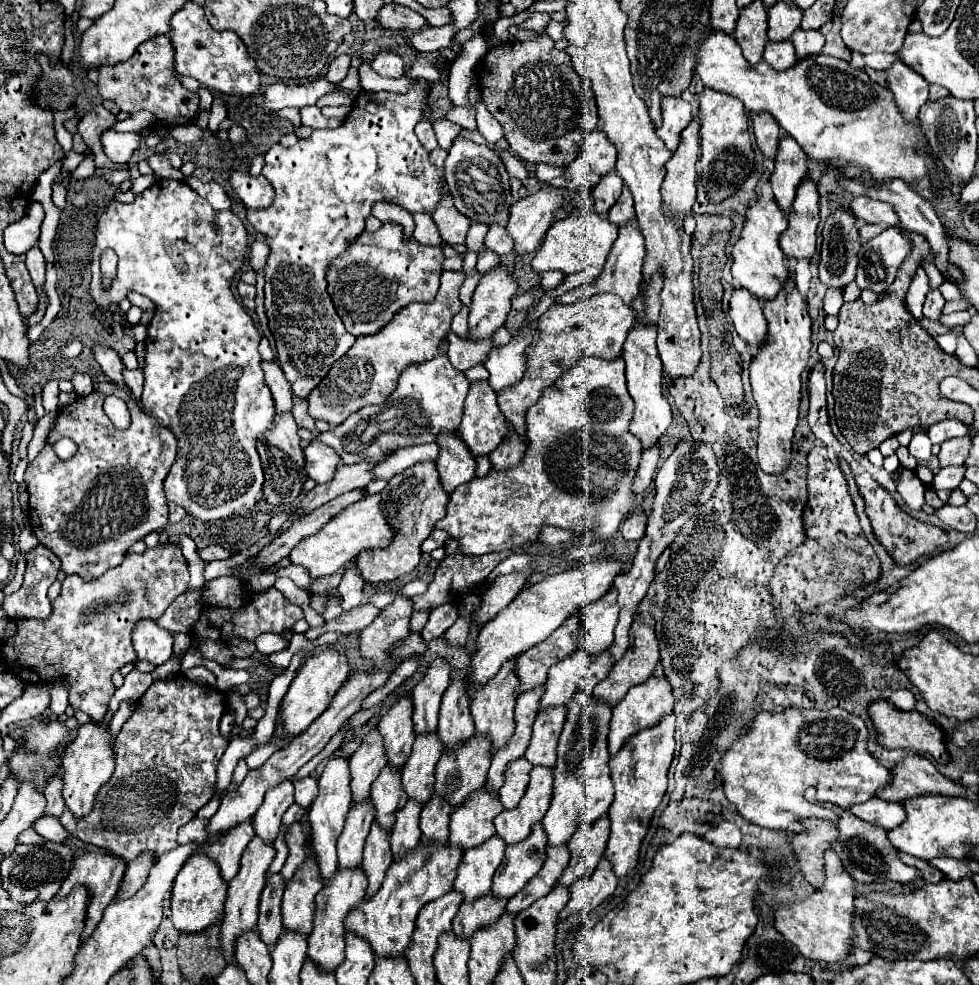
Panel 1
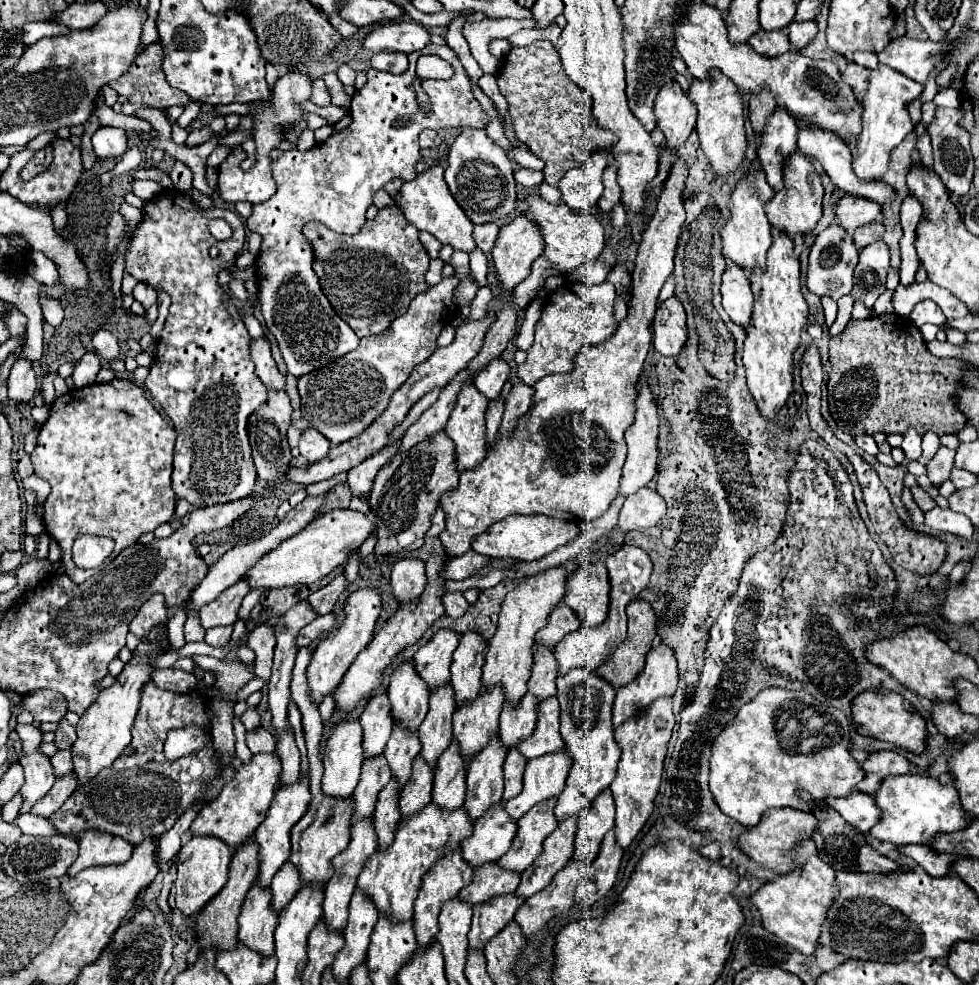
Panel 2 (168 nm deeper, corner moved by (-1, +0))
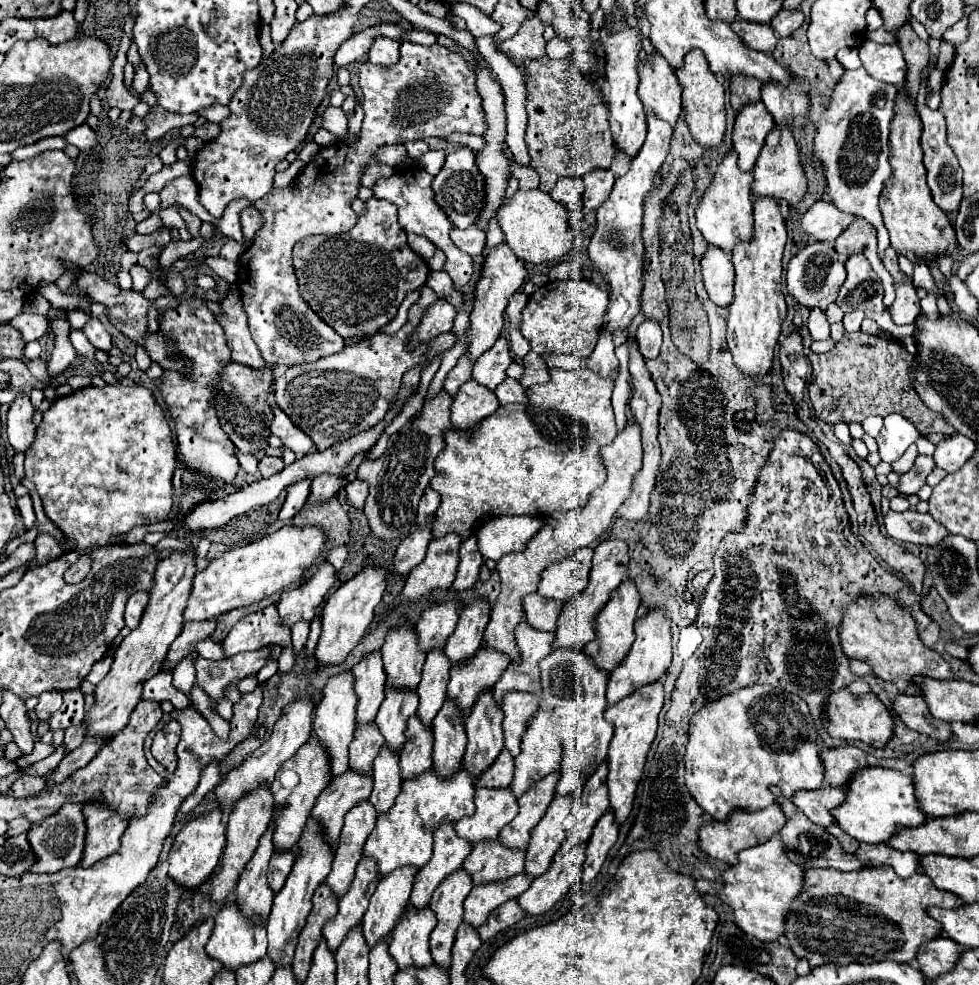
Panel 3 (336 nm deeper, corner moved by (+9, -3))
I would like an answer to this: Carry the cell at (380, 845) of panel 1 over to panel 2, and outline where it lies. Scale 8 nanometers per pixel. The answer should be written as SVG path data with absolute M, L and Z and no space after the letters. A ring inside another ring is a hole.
M394 778L382 788L382 794L378 794L376 810L374 810L374 830L378 834L378 846L390 846L394 840L394 830L400 822L398 814L398 786L394 786Z

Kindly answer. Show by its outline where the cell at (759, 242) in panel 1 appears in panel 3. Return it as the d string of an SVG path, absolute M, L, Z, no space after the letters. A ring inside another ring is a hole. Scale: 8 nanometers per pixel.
M734 149L726 153L724 161L718 167L718 173L714 175L714 181L710 183L708 191L704 193L698 209L696 209L696 225L704 239L718 247L724 249L724 253L732 253L734 245L740 241L750 241L754 237L754 215L752 215L752 201L750 201L750 191L752 191L752 173L744 173L738 169L736 163L736 153Z

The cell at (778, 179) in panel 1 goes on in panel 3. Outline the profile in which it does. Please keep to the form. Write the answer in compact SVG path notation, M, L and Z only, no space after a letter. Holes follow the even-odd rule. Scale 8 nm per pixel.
M762 101L740 109L734 123L734 149L738 153L738 165L744 171L754 171L756 159L764 147L764 139L774 129L772 115Z

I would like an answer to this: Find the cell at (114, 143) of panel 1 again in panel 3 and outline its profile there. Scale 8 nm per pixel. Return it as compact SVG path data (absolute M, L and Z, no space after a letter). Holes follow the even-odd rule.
M84 123L84 125L80 125L78 129L72 129L72 133L66 133L64 135L66 137L66 141L68 143L72 143L72 145L76 145L80 151L90 151L92 147L96 147L96 133Z

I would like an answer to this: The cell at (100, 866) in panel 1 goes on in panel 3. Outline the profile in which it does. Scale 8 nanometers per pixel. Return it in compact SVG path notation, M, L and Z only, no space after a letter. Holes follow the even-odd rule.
M86 805L82 809L86 823L84 853L76 867L92 867L96 861L116 853L120 849L120 837L126 831L126 817L108 813L104 805Z

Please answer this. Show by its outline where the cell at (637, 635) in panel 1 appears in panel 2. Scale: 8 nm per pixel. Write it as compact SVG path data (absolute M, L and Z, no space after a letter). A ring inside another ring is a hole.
M636 598L628 608L628 634L622 646L614 650L610 662L598 668L598 674L612 686L624 686L644 668L644 658L656 638L656 616L646 600Z

